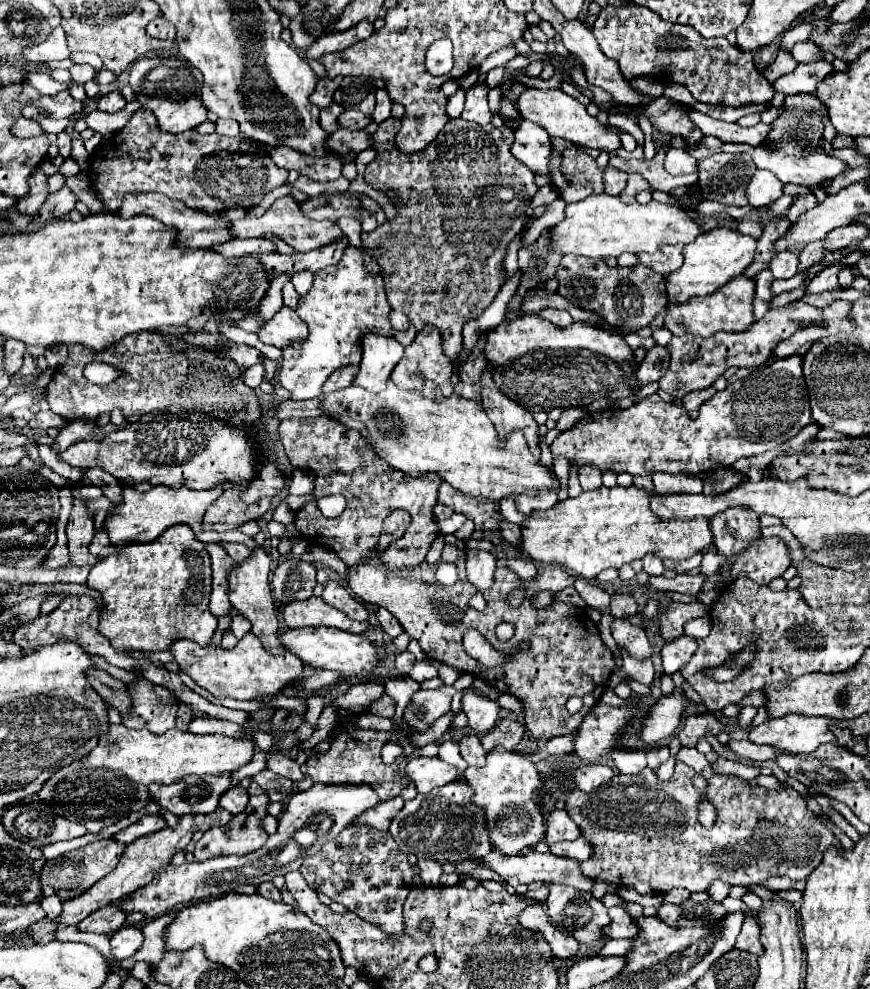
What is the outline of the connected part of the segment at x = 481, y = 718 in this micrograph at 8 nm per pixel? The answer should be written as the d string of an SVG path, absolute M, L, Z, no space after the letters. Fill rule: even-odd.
M466 693L462 697L462 711L468 717L470 729L474 729L476 733L486 733L496 725L500 707L496 701L488 701L476 693Z

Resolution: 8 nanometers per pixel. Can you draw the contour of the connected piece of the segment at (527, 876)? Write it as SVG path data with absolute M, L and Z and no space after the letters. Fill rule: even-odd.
M492 851L490 855L484 857L484 865L490 867L492 871L496 871L514 889L518 887L518 883L530 885L534 881L542 881L546 885L562 883L562 885L572 885L576 889L584 889L584 891L592 889L590 887L590 877L582 875L582 871L580 871L580 861L568 857L558 857L558 855L552 855L552 853L530 853L526 857L504 857L498 851Z

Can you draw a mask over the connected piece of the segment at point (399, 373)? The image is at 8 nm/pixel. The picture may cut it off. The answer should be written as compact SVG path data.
M428 325L428 331L418 331L416 339L406 347L404 357L398 361L398 365L394 367L394 371L390 375L390 379L400 389L420 389L422 381L430 379L442 389L442 393L452 393L454 385L452 385L450 377L452 377L452 361L444 353L442 333L436 327L432 327L432 325Z

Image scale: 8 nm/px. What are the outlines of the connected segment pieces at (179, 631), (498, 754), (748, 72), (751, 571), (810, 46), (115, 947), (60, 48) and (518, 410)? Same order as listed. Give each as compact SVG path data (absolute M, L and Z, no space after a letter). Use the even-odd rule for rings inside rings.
M174 525L152 543L128 545L124 553L112 553L108 535L104 531L98 531L89 549L93 555L100 557L88 575L88 587L100 591L102 605L104 605L100 613L98 631L108 637L114 649L166 651L178 639L190 639L204 647L210 643L218 625L216 617L208 609L208 597L212 591L210 561L208 561L206 545L196 539L194 531L188 525Z
M498 745L488 753L486 765L468 767L464 779L476 791L472 803L486 807L490 843L498 851L502 851L504 855L516 855L522 847L534 845L544 839L544 811L532 801L532 793L542 785L542 781L530 759L524 759L518 751L508 751Z
M608 5L596 17L592 35L596 37L602 53L618 61L628 79L650 75L662 83L678 83L684 85L698 101L712 105L740 107L746 103L766 103L774 97L772 85L754 65L750 53L740 53L740 49L730 45L724 37L706 39L688 25L664 23L660 15L640 5Z
M762 537L738 555L738 571L758 585L768 585L792 565L788 545L780 537Z
M806 39L806 41L800 41L792 47L792 57L800 63L802 61L818 61L818 59L824 59L824 51L814 41Z
M122 927L110 937L110 947L116 959L130 959L142 949L144 935L136 927Z
M54 27L46 41L34 47L26 47L22 51L22 57L26 61L42 63L42 61L54 61L54 59L66 59L70 55L70 49L66 45L66 33L62 27Z
M490 371L484 373L482 379L482 405L486 409L486 415L490 417L490 421L494 423L496 431L502 433L500 439L504 441L508 437L508 433L520 429L528 441L528 447L532 451L532 455L540 457L540 441L538 441L538 423L534 421L532 413L528 413L528 409L520 407L518 403L510 401L508 397L504 397L494 385L492 385L492 377Z

